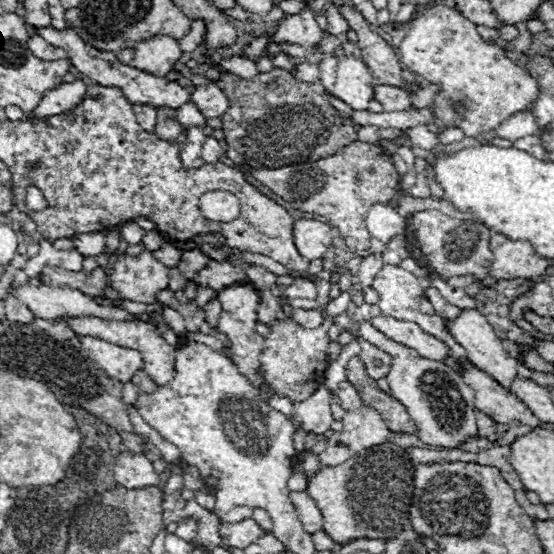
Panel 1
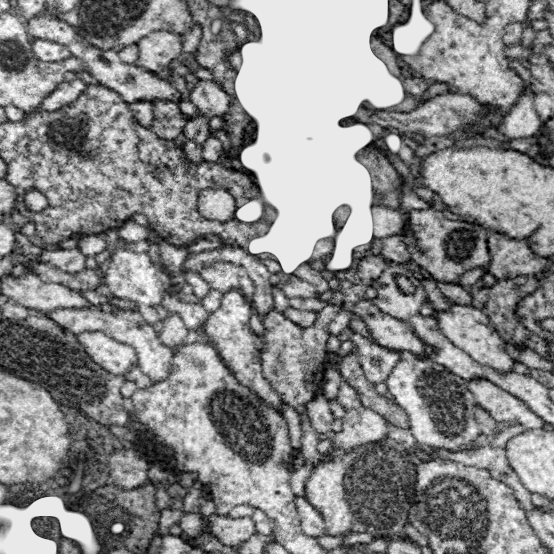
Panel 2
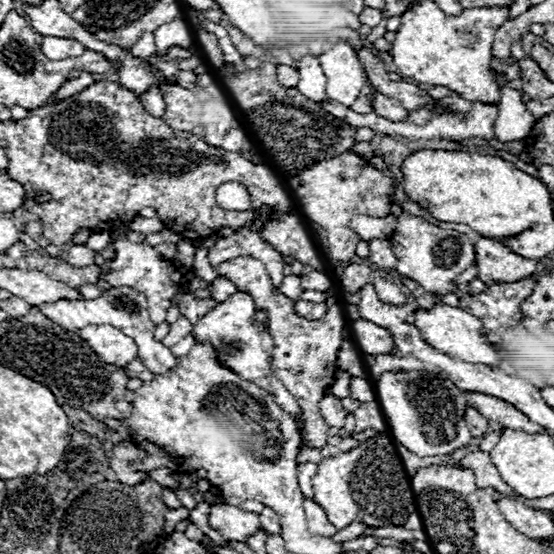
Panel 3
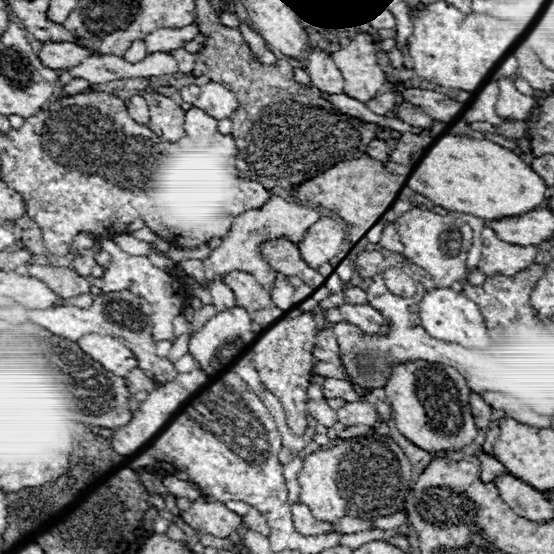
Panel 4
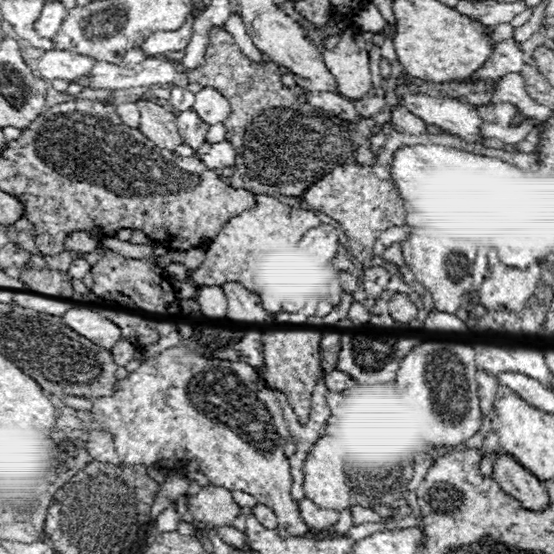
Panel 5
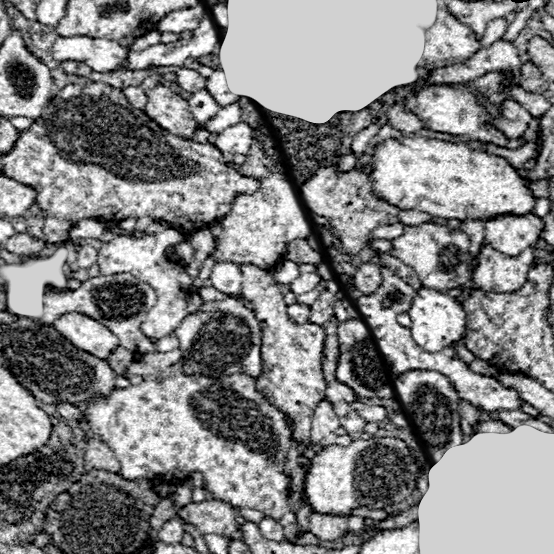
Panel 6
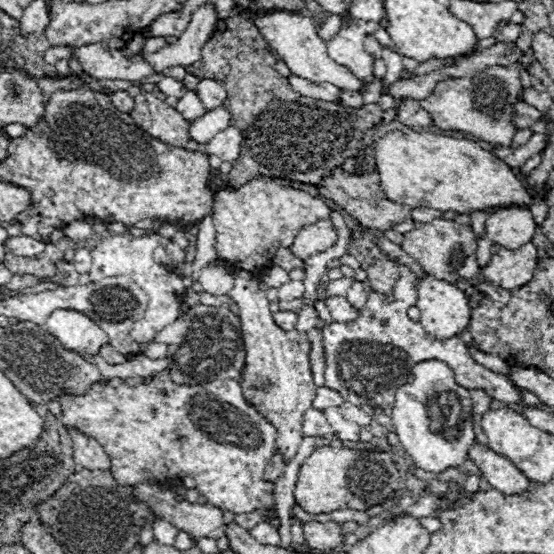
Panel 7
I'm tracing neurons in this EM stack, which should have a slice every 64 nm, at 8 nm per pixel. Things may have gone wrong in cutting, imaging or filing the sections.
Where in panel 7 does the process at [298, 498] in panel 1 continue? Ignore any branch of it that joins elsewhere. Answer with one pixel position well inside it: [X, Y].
[327, 535]

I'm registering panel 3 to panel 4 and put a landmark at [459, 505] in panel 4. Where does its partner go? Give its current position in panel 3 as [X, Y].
[451, 513]

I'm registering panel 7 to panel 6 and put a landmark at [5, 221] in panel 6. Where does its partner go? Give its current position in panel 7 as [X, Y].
[0, 224]

